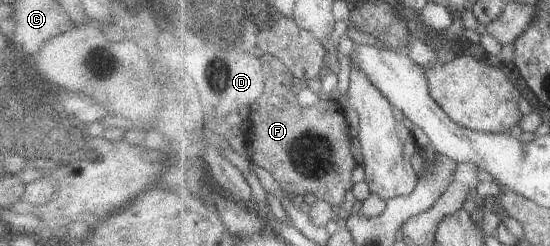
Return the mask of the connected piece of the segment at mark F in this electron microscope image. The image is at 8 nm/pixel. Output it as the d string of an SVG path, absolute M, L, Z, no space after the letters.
M278 58L267 59L271 72L266 78L265 93L253 105L250 105L250 118L253 122L253 136L247 142L247 152L252 163L267 170L286 193L295 195L314 195L317 200L328 201L331 205L341 205L349 189L353 187L352 175L359 163L351 153L349 123L337 100L320 100L310 107L301 107L293 99L301 84L296 81Z

